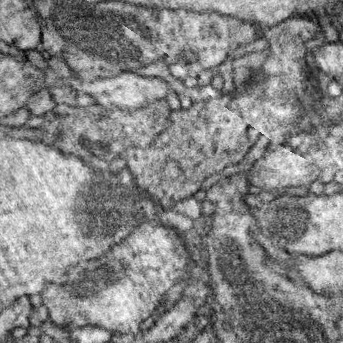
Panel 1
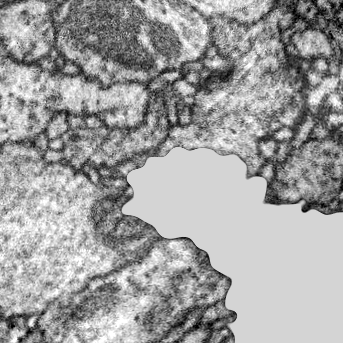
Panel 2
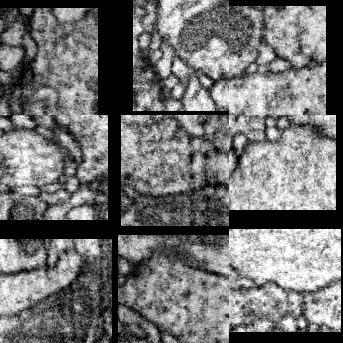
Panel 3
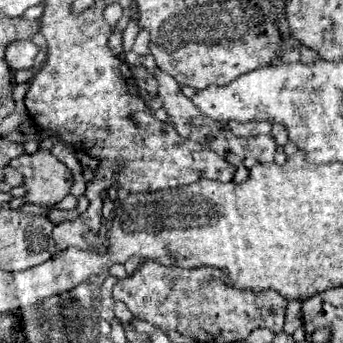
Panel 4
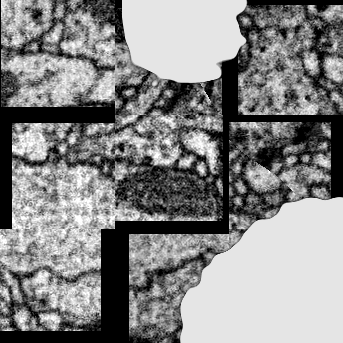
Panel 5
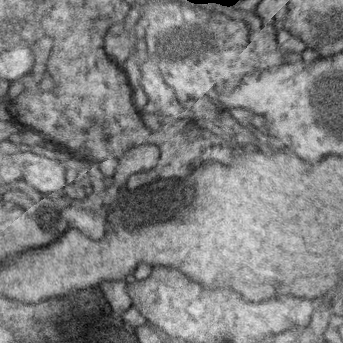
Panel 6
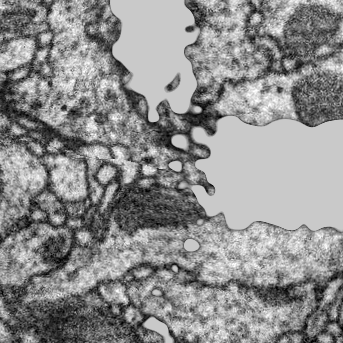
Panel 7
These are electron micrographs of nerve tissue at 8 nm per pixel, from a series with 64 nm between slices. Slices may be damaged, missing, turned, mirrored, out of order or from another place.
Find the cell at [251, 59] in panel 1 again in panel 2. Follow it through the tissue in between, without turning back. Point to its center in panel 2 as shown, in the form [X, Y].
[216, 64]

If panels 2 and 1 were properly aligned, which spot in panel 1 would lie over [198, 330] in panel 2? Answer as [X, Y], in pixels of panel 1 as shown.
[176, 313]

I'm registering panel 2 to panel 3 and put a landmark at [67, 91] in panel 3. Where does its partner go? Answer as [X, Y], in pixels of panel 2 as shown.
[252, 89]

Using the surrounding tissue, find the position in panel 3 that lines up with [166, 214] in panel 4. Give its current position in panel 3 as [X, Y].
[174, 214]

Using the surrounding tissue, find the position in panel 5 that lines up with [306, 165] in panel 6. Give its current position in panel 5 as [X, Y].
[39, 167]

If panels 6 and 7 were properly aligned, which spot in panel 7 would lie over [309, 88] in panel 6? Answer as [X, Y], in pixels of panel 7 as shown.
[297, 96]

